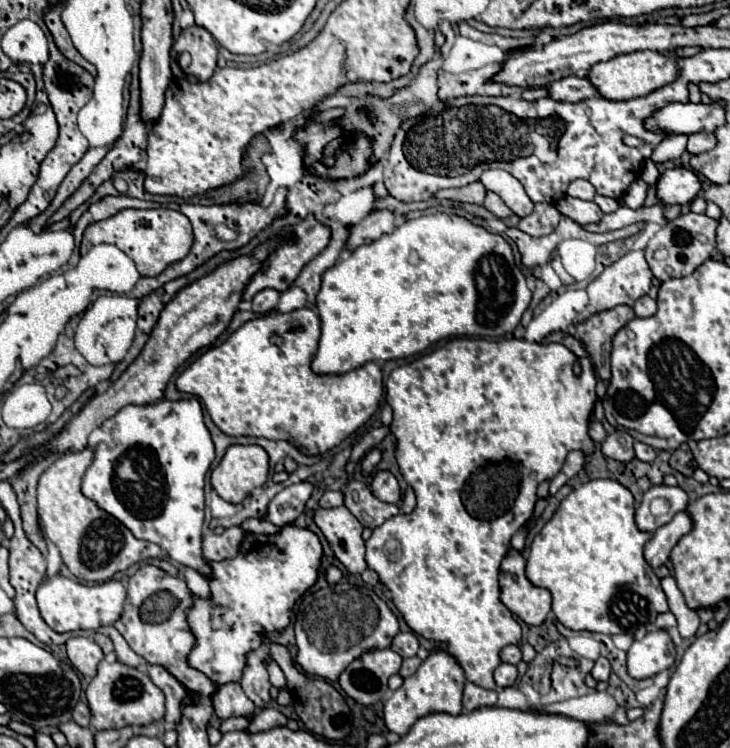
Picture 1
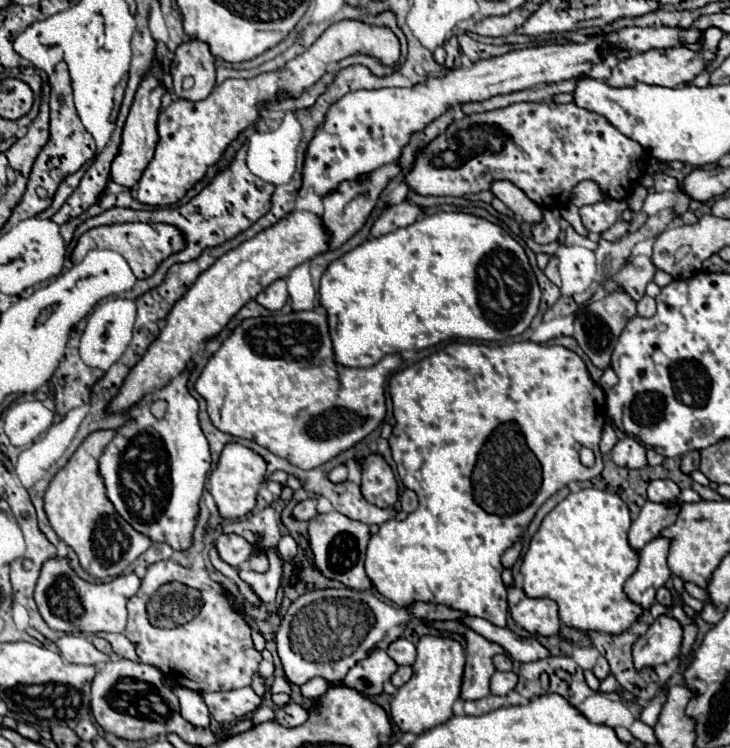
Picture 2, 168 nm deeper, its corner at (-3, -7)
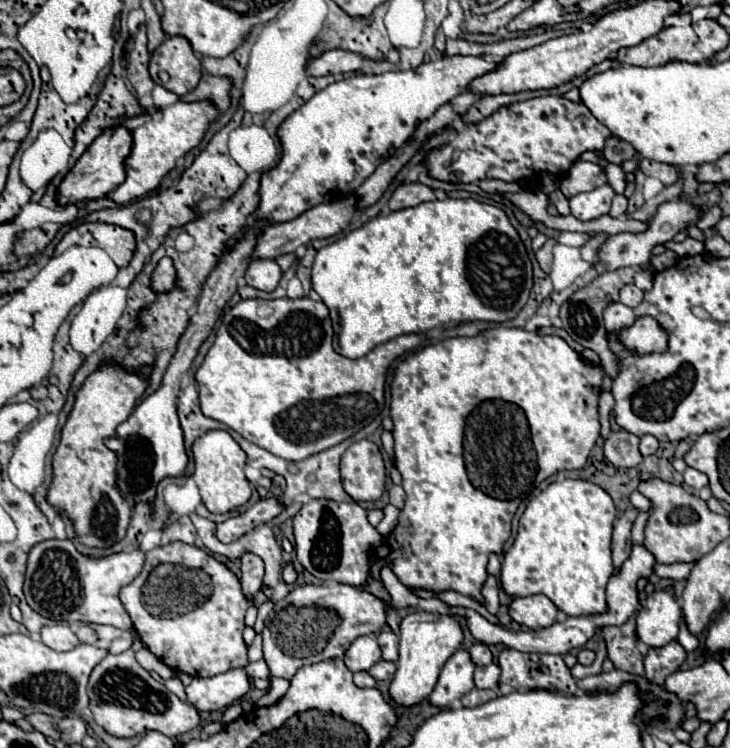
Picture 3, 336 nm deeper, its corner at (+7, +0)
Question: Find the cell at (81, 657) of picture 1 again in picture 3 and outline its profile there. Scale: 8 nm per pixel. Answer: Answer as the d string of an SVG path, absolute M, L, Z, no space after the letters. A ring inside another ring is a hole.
M56 624L56 626L44 626L42 628L42 642L58 652L68 652L80 644L78 636L70 630L68 624Z

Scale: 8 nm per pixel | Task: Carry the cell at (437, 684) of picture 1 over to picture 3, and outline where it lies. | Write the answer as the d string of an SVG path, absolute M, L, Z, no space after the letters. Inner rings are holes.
M428 612L408 614L400 624L400 658L396 662L398 670L390 684L390 698L400 706L418 706L434 690L440 670L446 660L460 648L462 628L454 616L440 616Z

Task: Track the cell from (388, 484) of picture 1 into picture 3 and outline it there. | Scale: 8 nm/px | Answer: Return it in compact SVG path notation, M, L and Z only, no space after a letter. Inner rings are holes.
M370 440L354 442L340 462L344 490L356 500L376 502L384 494L384 460L378 446Z

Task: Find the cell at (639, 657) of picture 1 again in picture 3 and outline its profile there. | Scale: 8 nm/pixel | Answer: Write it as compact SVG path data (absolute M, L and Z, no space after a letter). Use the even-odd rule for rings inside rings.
M660 590L652 592L636 618L636 636L650 648L662 648L678 636L680 606L674 598L674 592Z

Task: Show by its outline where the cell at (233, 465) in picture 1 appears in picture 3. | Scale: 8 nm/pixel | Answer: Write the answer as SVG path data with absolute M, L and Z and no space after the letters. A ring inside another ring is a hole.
M210 430L200 436L194 446L194 482L200 488L200 496L204 506L210 512L230 512L250 500L252 488L244 476L246 466L246 452L238 446L238 442L226 430Z

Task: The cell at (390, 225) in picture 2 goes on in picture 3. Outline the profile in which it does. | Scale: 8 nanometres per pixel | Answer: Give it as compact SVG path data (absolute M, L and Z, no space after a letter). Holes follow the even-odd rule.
M402 184L394 190L388 206L392 212L396 210L404 210L404 208L414 208L422 202L428 202L428 200L434 200L434 192L428 188L428 186L422 186L422 184Z

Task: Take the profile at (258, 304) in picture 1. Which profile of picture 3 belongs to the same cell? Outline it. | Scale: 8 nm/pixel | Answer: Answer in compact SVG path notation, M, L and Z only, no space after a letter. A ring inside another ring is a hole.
M252 260L246 270L246 284L262 290L262 292L274 292L274 288L280 282L280 268L274 260Z

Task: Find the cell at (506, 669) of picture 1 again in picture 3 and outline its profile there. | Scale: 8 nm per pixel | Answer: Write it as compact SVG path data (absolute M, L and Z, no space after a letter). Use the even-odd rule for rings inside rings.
M498 664L480 666L480 668L476 668L476 672L474 672L476 688L498 690L498 678L500 678L500 668L498 668Z

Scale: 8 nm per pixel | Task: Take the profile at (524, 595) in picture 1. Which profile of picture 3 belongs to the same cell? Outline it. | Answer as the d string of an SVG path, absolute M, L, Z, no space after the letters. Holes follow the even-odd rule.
M534 594L526 598L514 598L508 606L508 614L520 626L538 630L548 628L556 622L558 608L544 594Z

